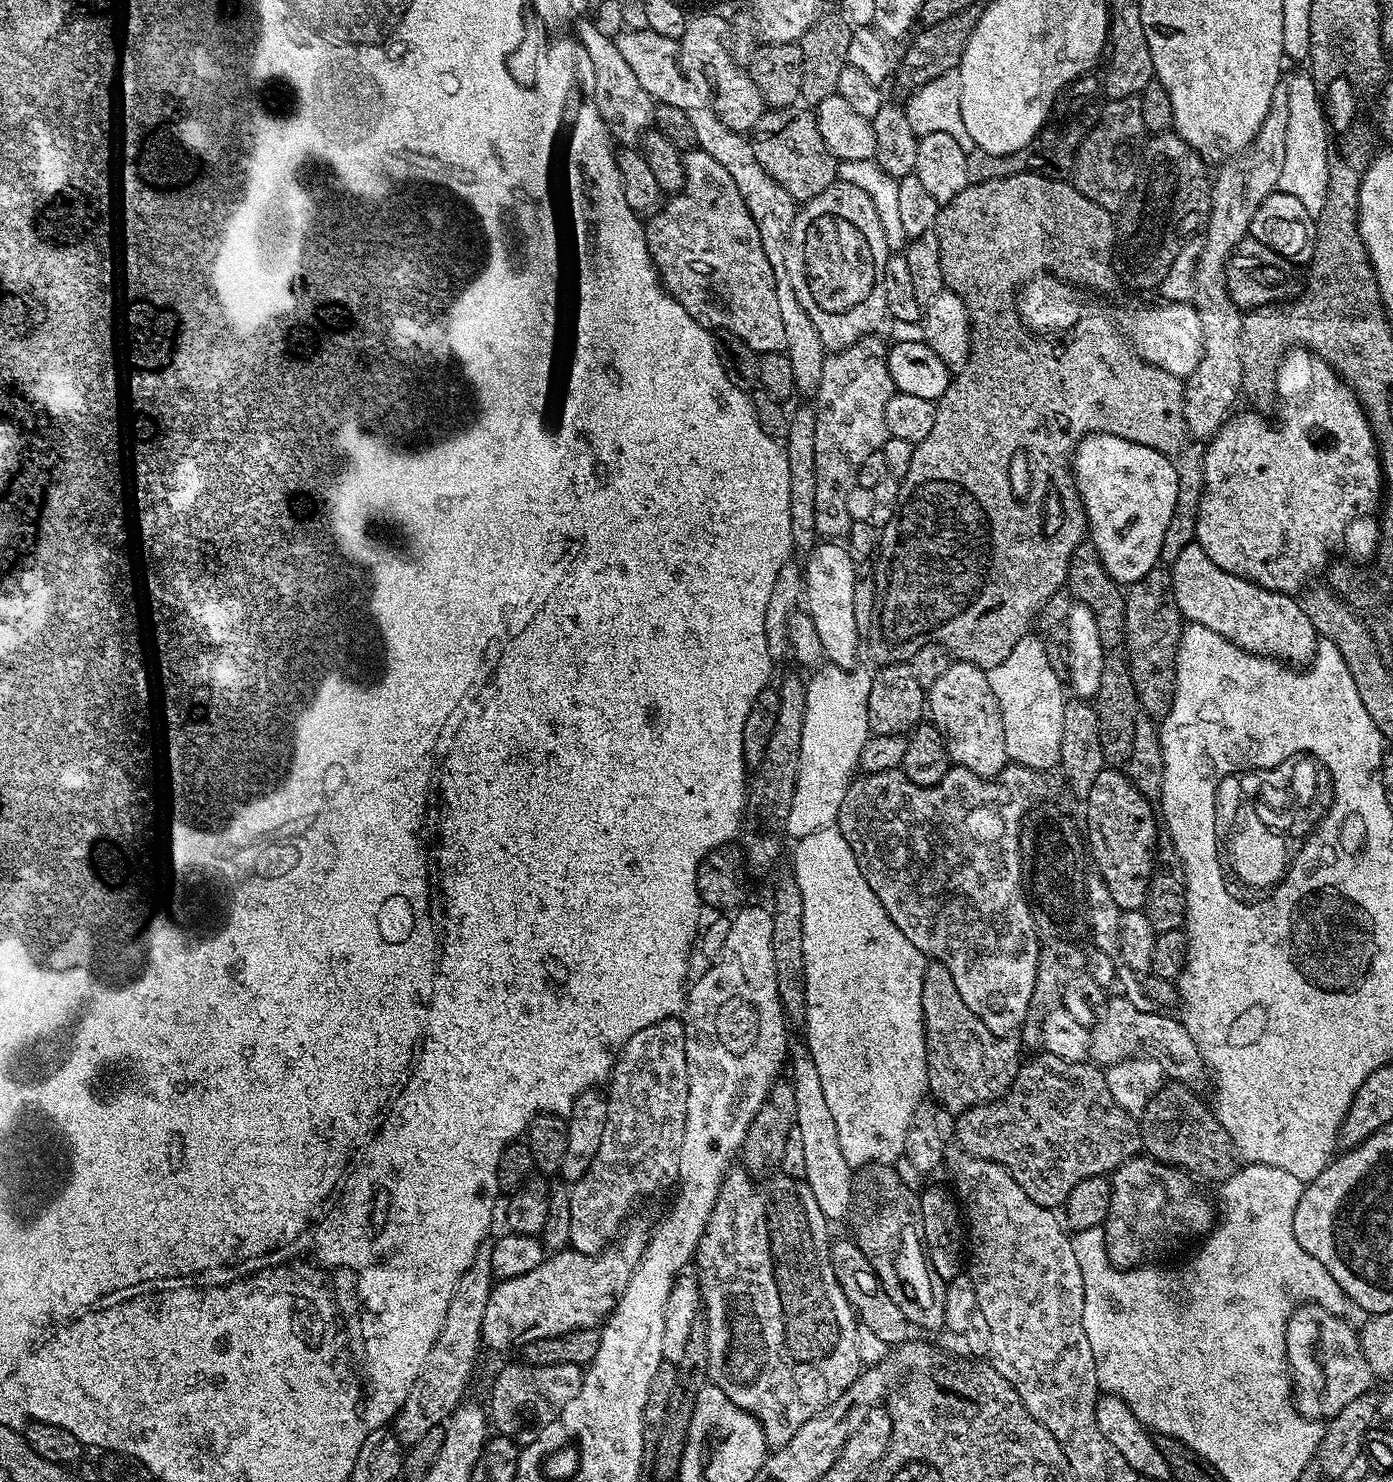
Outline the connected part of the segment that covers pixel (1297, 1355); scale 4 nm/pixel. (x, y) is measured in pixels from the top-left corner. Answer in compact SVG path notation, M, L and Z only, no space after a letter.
M1311 1302L1296 1307L1288 1320L1286 1354L1292 1399L1296 1411L1306 1418L1323 1421L1373 1387L1374 1377L1360 1349L1357 1329L1352 1329L1348 1322L1343 1316L1330 1314L1321 1304Z

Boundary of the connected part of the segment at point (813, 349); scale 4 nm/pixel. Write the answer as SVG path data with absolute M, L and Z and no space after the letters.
M621 31L621 36L615 37L618 50L630 70L634 70L634 78L650 94L652 99L660 104L678 106L694 122L697 143L714 162L719 162L734 178L754 222L758 226L758 234L762 238L762 246L766 250L766 258L770 258L770 266L774 270L774 278L778 286L778 307L782 313L782 322L786 325L786 342L788 343L787 355L790 358L790 367L794 369L794 382L796 392L809 392L815 394L820 391L822 382L822 370L826 359L826 349L822 338L818 338L818 330L814 328L814 322L810 320L810 314L802 308L802 302L798 302L798 294L794 292L794 285L790 283L790 274L786 271L784 261L784 245L788 243L788 235L792 224L796 221L798 201L796 201L779 182L758 162L752 149L752 141L743 132L730 130L726 122L720 120L720 114L716 110L713 97L707 87L699 88L690 77L680 62L680 46L677 41L670 38L662 38L653 32Z

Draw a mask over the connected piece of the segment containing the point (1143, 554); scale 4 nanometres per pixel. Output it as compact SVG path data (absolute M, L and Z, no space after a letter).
M1092 432L1080 439L1076 446L1072 475L1076 477L1076 489L1084 504L1084 513L1088 515L1090 542L1098 550L1102 566L1106 566L1110 578L1127 586L1150 574L1150 570L1161 563L1162 538L1166 538L1166 526L1170 526L1174 502L1178 502L1178 470L1173 457L1114 434Z

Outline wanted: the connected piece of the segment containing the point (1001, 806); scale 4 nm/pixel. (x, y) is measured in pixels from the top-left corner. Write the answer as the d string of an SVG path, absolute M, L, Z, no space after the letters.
M1009 762L999 774L991 778L953 766L949 768L946 778L942 778L942 782L925 788L910 782L910 778L906 778L902 770L870 772L857 775L853 779L848 785L846 798L842 798L840 807L838 827L841 834L846 838L870 890L874 890L886 914L890 914L894 926L898 926L898 930L902 930L902 934L906 934L906 938L910 938L910 942L914 942L914 946L918 946L918 950L924 953L925 957L931 958L935 963L944 964L946 970L950 970L950 978L954 978L954 986L958 986L958 994L962 994L962 1002L966 1002L966 1006L970 1006L970 1010L974 1010L974 1014L978 1014L982 1022L986 1022L986 1026L995 1036L1011 1037L1012 1031L1015 1033L1021 1027L1031 1004L1031 995L1034 994L1038 952L1033 945L1031 948L1030 945L1024 944L1022 937L1016 936L1023 930L1024 922L1026 926L1024 884L1020 870L1020 833L1025 826L1026 817L1029 815L1027 812L1031 810L1032 804L1038 803L1048 792L1047 778L1043 771L1036 771L1026 765L1013 762Z

